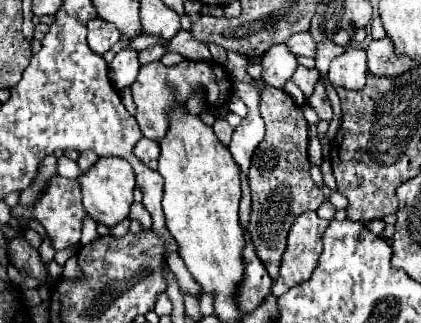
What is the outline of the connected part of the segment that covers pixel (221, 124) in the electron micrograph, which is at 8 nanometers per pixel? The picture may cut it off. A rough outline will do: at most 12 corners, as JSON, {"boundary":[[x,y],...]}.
{"boundary":[[225,119],[213,125],[215,135],[223,145],[229,145],[233,127]]}

